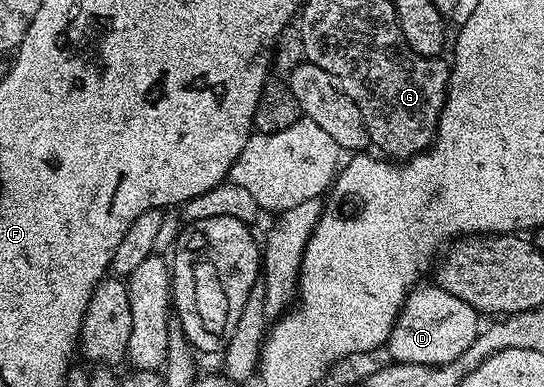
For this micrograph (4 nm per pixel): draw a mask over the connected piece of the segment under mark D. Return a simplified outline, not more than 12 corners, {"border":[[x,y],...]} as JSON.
{"border":[[437,286],[407,296],[391,361],[435,368],[472,346],[480,314]]}

